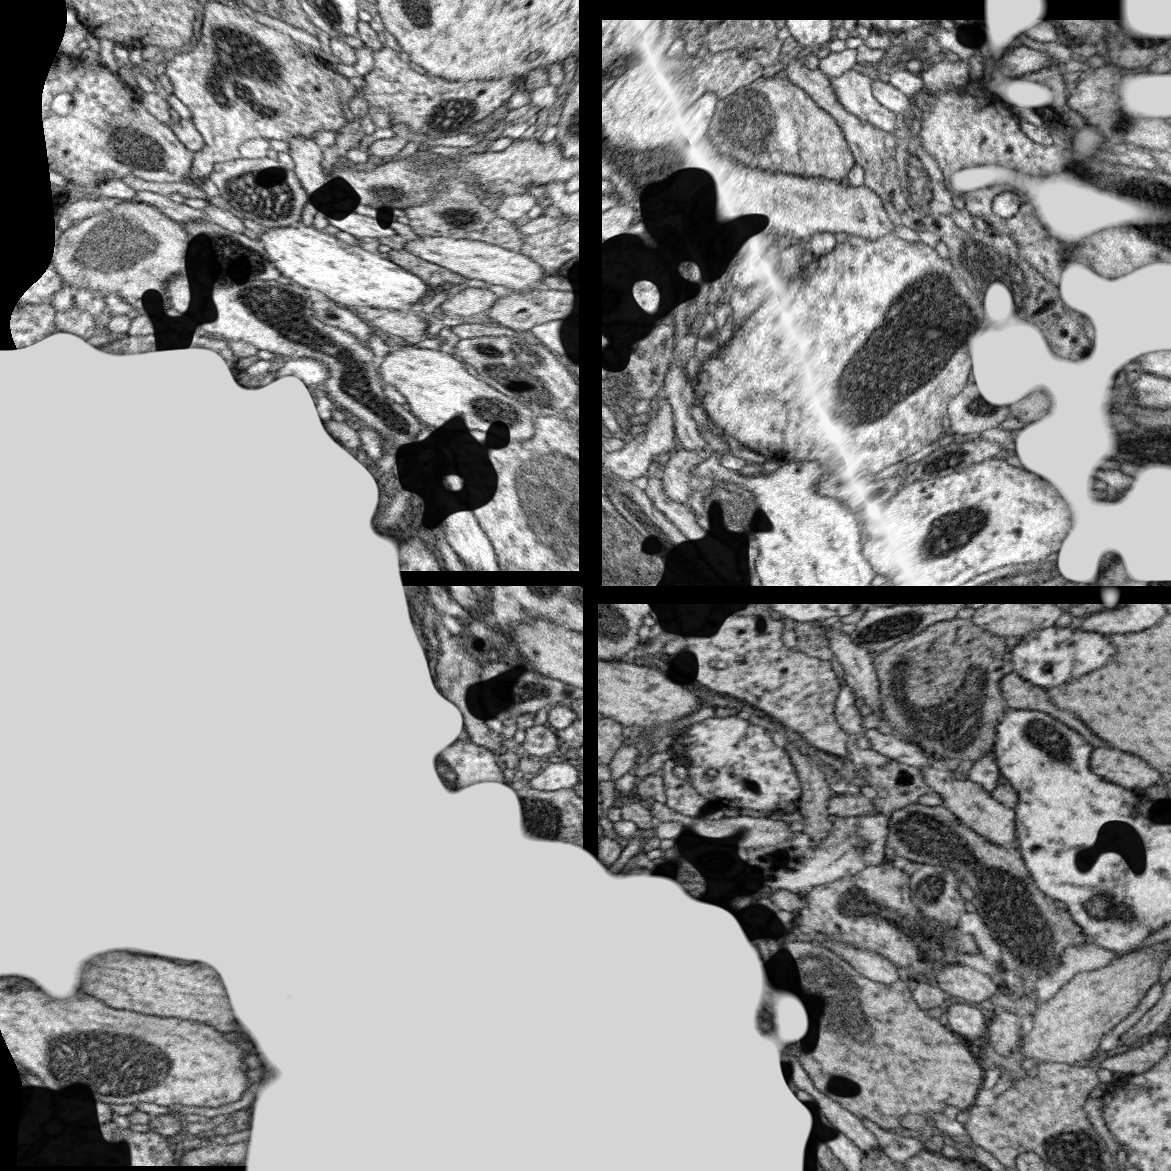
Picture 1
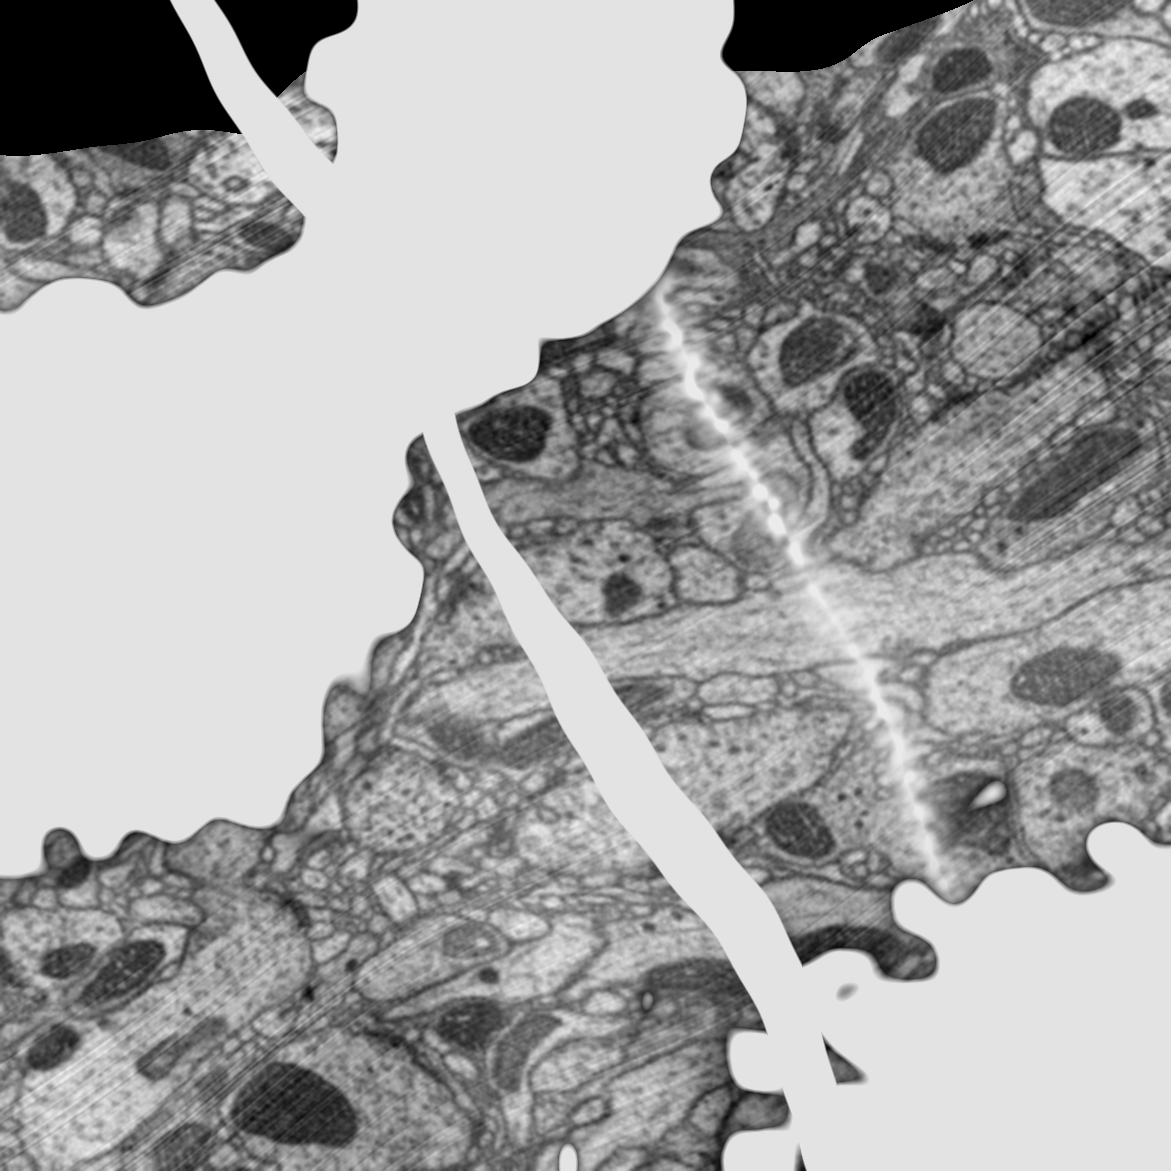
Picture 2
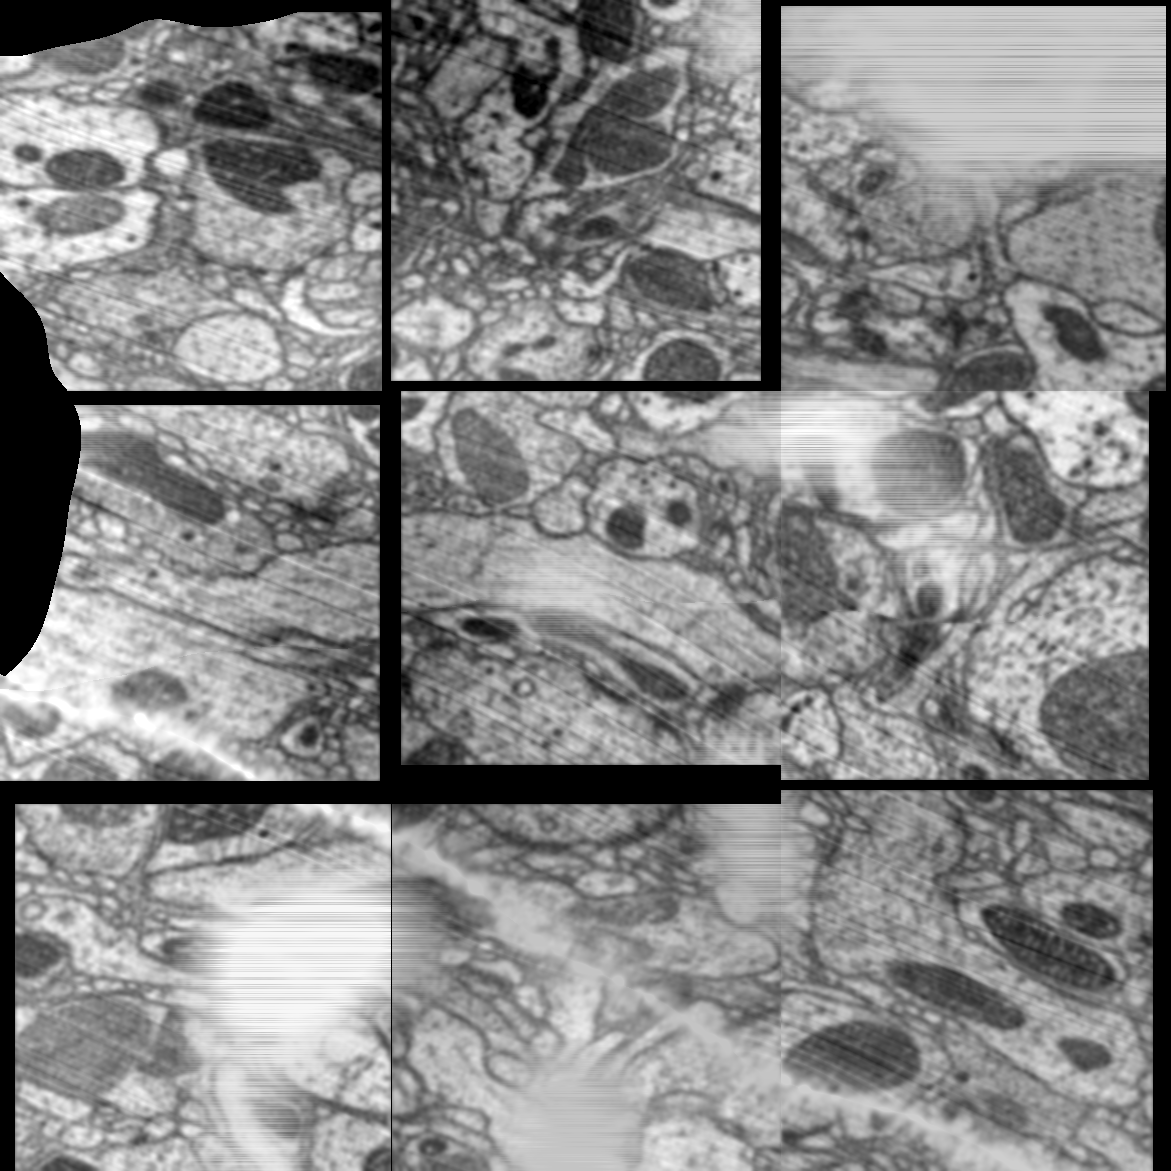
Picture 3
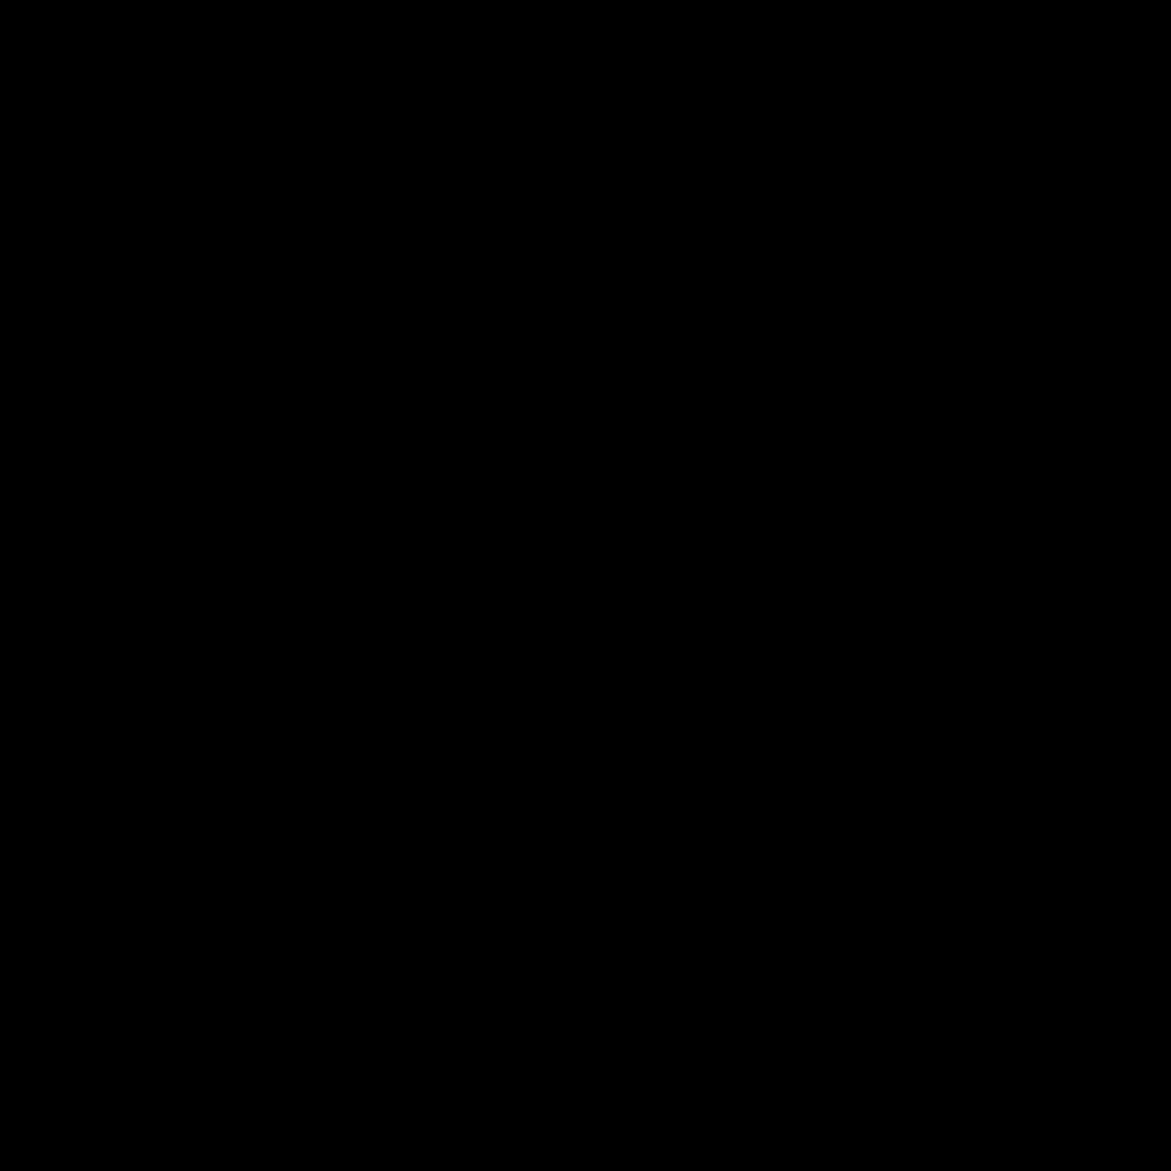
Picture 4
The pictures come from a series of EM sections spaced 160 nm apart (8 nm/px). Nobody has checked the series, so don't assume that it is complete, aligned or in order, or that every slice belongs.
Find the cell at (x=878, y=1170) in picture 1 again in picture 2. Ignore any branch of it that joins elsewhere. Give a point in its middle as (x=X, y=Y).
(x=297, y=816)

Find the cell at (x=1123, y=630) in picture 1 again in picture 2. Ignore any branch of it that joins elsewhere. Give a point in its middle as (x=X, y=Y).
(x=43, y=269)

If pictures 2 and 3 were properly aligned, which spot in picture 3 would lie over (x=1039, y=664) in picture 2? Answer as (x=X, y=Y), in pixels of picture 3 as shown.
(x=148, y=675)

